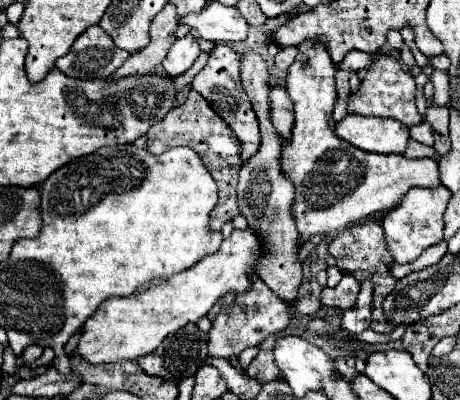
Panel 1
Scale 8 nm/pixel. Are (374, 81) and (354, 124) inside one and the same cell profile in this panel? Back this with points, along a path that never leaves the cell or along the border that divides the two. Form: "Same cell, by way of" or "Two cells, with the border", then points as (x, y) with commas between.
Two cells, with the border (348, 113), (360, 114), (361, 116), (392, 118), (398, 120), (399, 122), (402, 122), (403, 124), (405, 124), (405, 126), (409, 127)

